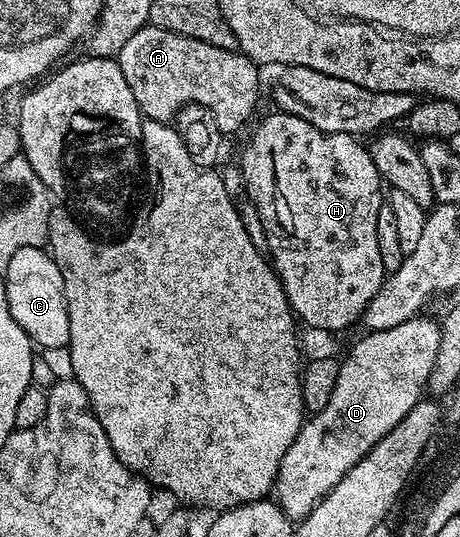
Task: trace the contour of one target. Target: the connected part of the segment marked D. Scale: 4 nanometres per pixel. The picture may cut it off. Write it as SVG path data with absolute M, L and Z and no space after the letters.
M415 317L392 329L372 331L363 334L363 339L354 343L354 348L341 360L338 368L336 389L332 389L332 398L322 411L315 411L303 422L300 433L288 443L288 453L280 461L278 476L274 482L273 494L286 518L301 521L322 500L331 489L376 445L384 438L423 398L422 390L427 390L432 365L436 359L436 349L440 347L441 326L430 319Z

